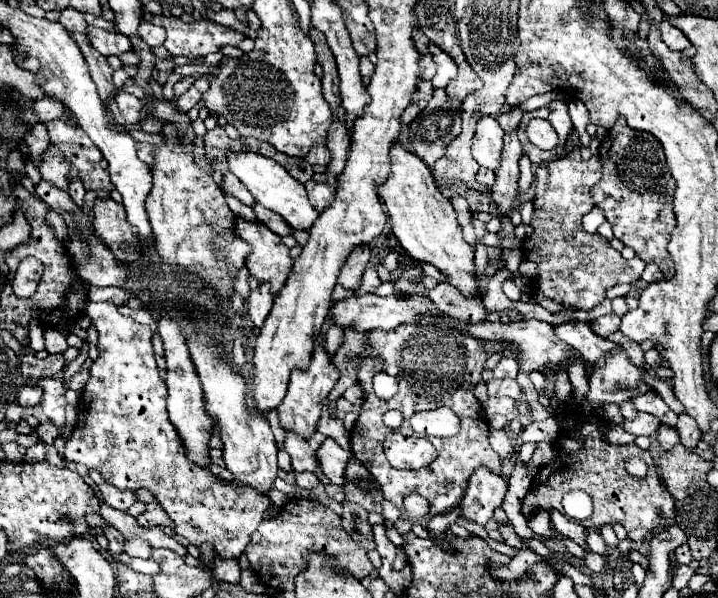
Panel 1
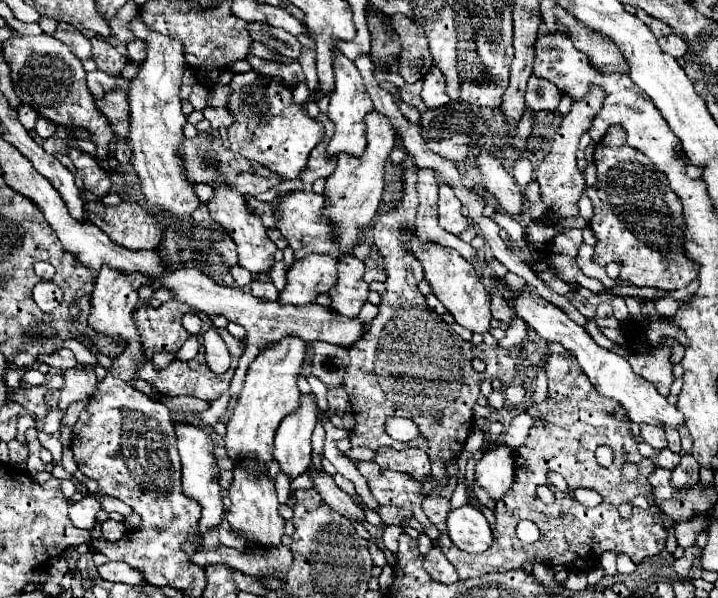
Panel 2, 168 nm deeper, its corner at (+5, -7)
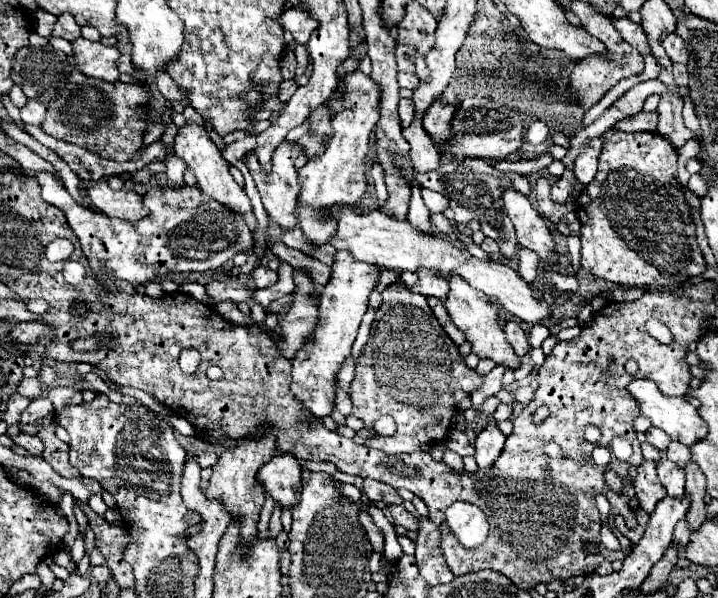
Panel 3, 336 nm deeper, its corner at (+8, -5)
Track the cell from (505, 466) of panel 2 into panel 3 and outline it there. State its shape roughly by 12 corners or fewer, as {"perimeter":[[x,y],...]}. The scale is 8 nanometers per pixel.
{"perimeter":[[494,420],[476,438],[480,468],[494,464],[506,436]]}

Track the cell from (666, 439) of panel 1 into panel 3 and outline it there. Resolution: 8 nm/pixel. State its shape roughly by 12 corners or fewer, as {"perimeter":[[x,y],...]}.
{"perimeter":[[668,458],[658,462],[658,478],[668,496],[684,496],[684,472]]}

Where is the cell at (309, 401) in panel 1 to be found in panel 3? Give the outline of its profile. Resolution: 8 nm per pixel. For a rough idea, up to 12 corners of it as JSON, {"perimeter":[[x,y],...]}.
{"perimeter":[[274,456],[256,480],[280,508],[300,496],[298,460]]}

